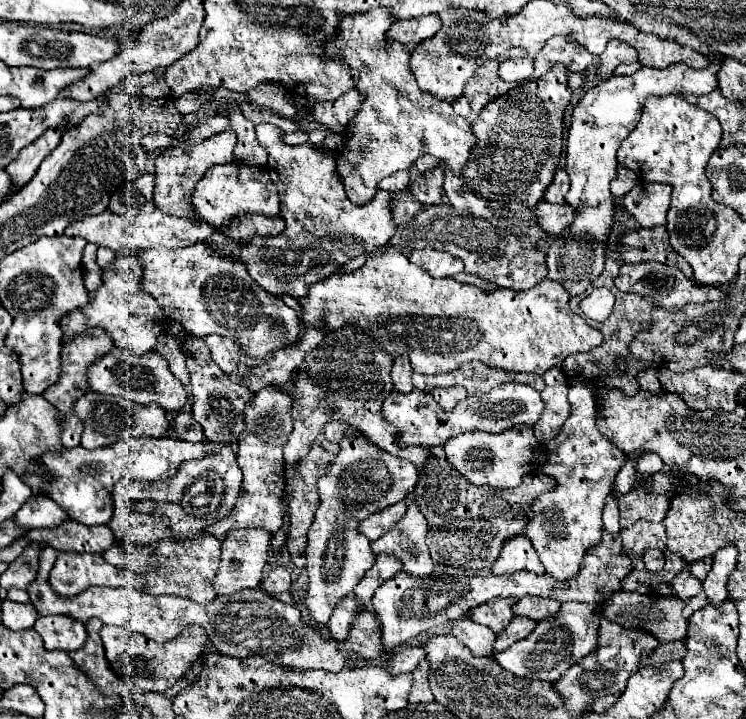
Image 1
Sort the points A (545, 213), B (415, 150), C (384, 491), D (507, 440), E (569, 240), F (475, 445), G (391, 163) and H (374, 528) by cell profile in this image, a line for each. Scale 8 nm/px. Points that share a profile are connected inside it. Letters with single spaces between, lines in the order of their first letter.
A
B G
C
D F
E
H

